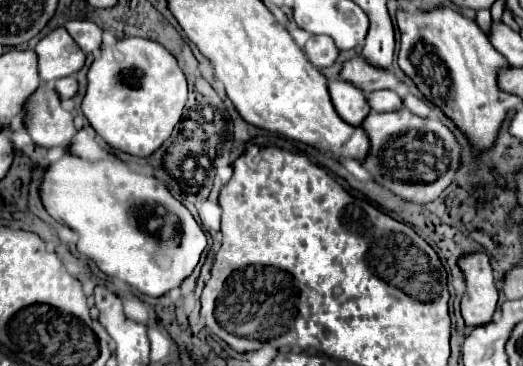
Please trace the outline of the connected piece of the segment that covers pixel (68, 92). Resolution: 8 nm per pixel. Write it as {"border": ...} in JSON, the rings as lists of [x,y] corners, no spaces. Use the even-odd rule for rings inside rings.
{"border":[[[66,76],[66,78],[56,80],[54,88],[56,88],[56,92],[60,94],[60,98],[66,100],[66,98],[72,98],[72,96],[76,94],[76,90],[78,90],[78,82],[76,82],[74,76]]]}

